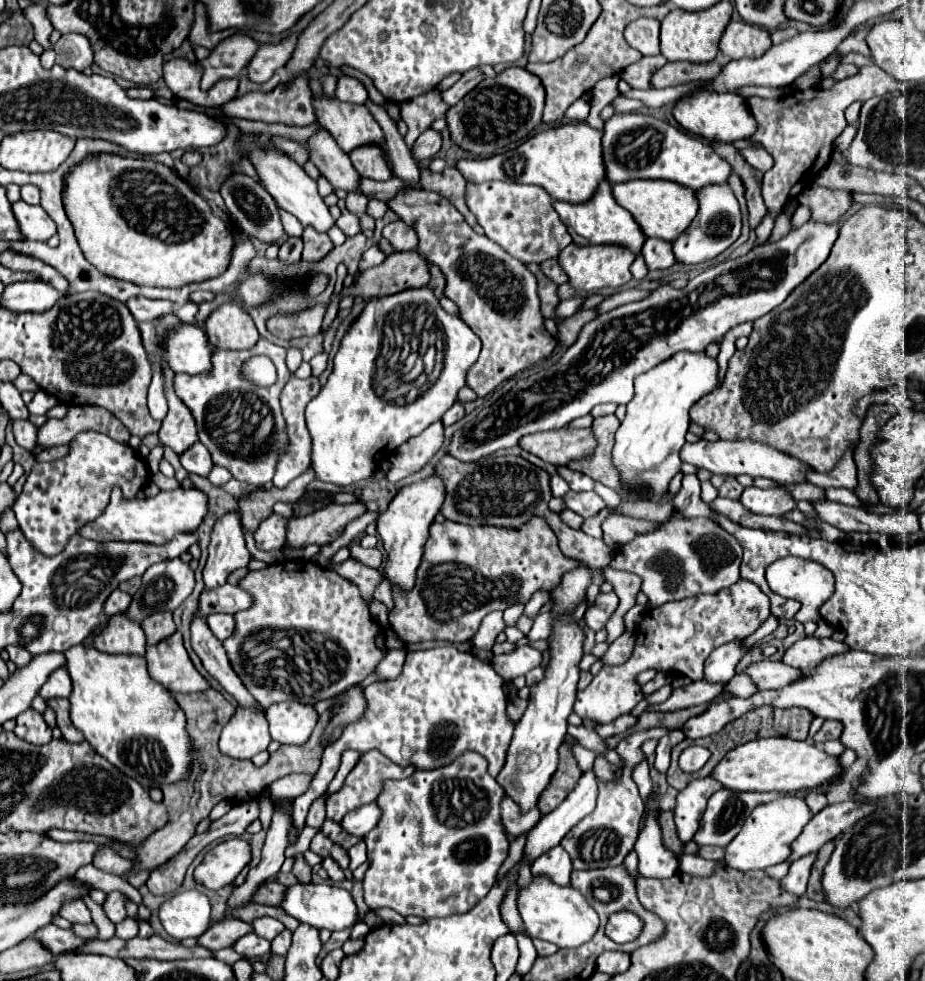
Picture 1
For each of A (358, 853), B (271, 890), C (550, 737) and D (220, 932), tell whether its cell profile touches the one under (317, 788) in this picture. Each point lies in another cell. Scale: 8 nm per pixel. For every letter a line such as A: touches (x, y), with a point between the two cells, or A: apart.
A: apart
B: apart
C: touches (506, 751)
D: apart

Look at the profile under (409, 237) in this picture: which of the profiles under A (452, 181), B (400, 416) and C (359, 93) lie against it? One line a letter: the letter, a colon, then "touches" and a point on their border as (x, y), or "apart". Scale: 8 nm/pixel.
A: apart
B: apart
C: apart

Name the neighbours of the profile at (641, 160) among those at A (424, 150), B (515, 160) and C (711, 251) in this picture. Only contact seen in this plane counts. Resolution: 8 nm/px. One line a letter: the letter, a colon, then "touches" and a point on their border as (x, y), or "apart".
A: apart
B: touches (602, 156)
C: touches (712, 184)

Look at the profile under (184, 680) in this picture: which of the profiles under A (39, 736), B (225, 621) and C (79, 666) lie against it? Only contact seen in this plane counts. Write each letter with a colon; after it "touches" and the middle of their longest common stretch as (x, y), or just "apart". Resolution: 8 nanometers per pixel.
A: apart
B: apart
C: touches (154, 679)

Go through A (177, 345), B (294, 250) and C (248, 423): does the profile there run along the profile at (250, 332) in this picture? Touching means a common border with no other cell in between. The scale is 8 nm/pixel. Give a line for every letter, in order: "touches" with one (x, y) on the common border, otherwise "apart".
A: touches (207, 339)
B: apart
C: touches (238, 349)

